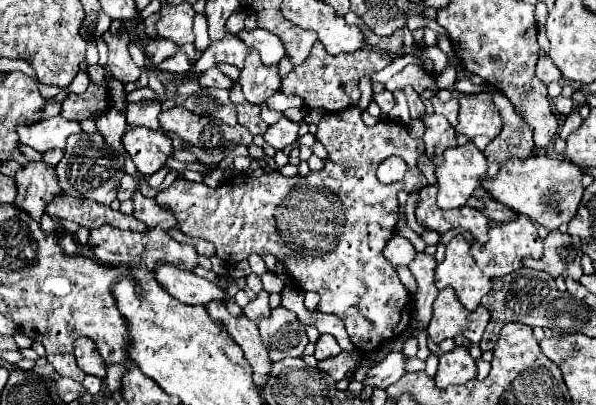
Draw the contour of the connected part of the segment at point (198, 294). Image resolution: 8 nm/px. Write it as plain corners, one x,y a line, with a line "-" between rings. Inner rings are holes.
156,263
156,267
150,271
154,273
160,287
164,287
164,291
180,303
206,305
212,299
224,299
224,289
194,275
192,271
182,271
172,263

